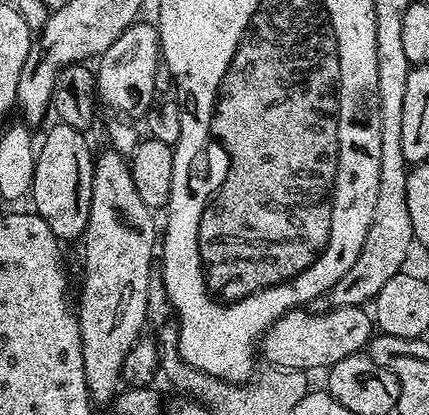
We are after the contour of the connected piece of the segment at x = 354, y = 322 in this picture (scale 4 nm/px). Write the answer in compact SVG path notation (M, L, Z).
M342 305L329 308L329 310L329 313L312 314L307 313L309 311L307 308L301 307L291 309L289 313L278 318L264 332L264 336L258 342L258 349L263 360L267 364L277 365L278 367L294 367L305 371L313 371L312 369L327 371L331 369L334 363L338 363L338 359L346 359L346 355L361 352L374 336L374 321L369 310L358 305Z

